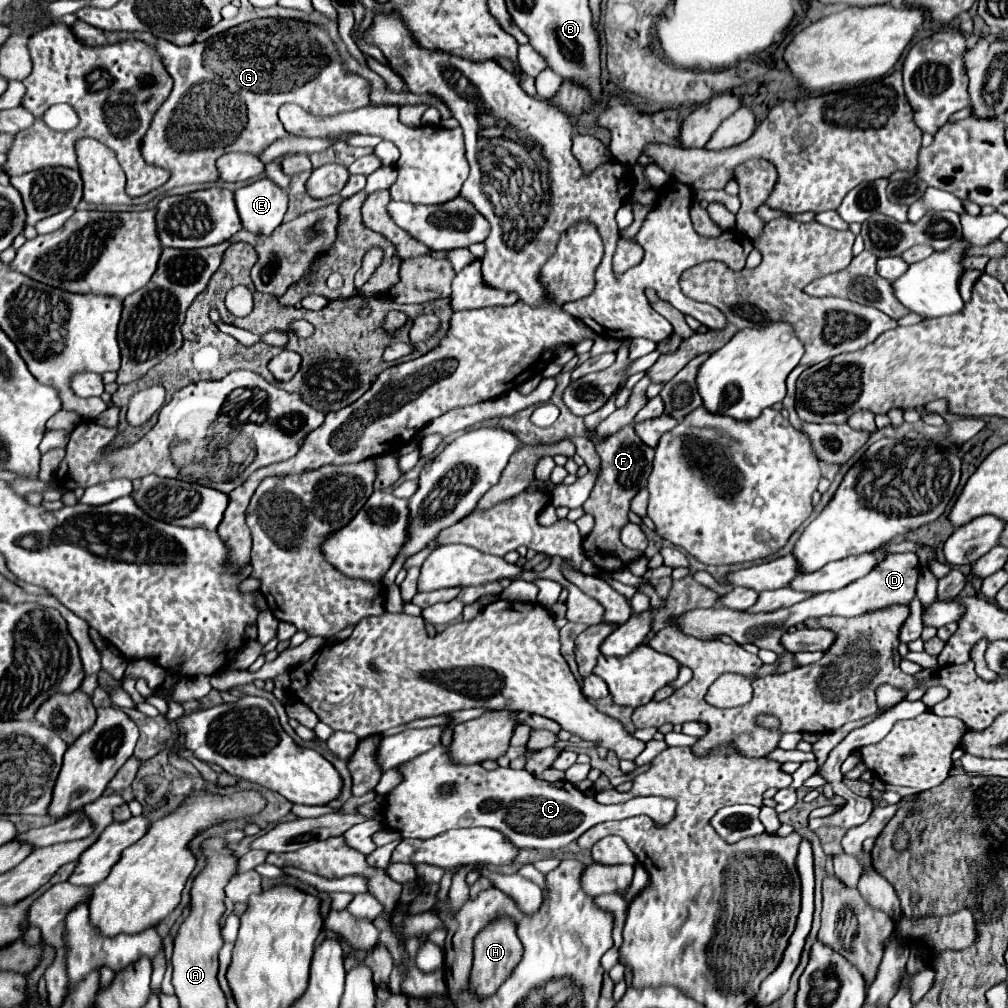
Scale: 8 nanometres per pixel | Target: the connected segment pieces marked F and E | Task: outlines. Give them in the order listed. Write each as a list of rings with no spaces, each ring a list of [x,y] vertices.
[[[628,424],[626,428],[620,428],[618,432],[606,436],[606,438],[598,438],[594,434],[594,430],[590,430],[590,438],[596,446],[596,452],[602,458],[602,466],[600,466],[600,476],[596,480],[596,486],[594,486],[590,498],[584,502],[584,510],[594,516],[596,526],[584,538],[582,546],[584,546],[584,554],[598,568],[602,568],[606,572],[614,572],[614,570],[626,568],[634,558],[640,556],[640,552],[634,552],[620,542],[620,530],[622,530],[622,526],[628,524],[630,500],[634,498],[634,494],[640,488],[646,486],[646,480],[648,480],[650,468],[652,468],[654,450],[650,446],[642,444],[642,440],[634,432],[632,424]]]
[[[260,178],[234,192],[238,214],[244,230],[270,236],[280,224],[288,208],[288,196],[272,180]]]

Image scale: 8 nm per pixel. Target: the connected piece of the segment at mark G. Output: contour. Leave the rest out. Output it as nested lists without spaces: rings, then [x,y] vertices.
[[[268,18],[244,22],[218,34],[218,38],[190,46],[176,46],[140,32],[104,32],[82,20],[76,20],[72,32],[92,46],[124,38],[144,40],[158,48],[168,74],[174,78],[168,100],[154,114],[152,126],[142,140],[144,160],[168,170],[170,180],[162,188],[142,196],[142,202],[176,186],[218,182],[220,172],[216,160],[220,156],[228,152],[260,156],[272,142],[288,138],[290,134],[276,114],[278,106],[284,102],[298,104],[314,116],[336,116],[358,110],[370,102],[368,82],[342,68],[336,46],[328,34],[318,26],[296,20]]]

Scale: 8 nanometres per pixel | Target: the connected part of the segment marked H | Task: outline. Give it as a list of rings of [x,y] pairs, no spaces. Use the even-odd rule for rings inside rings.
[[[510,918],[494,920],[474,940],[474,972],[470,978],[472,988],[480,996],[484,996],[484,994],[490,996],[506,980],[506,976],[514,970],[520,956],[522,956],[522,944],[516,936],[516,924]]]

